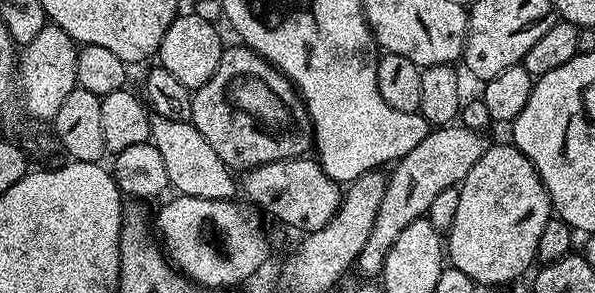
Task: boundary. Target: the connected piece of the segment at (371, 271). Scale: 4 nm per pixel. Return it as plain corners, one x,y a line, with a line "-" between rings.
441,125
436,129
430,130
429,135
423,137
423,141
419,141
419,145
415,145
415,149
411,149
411,153
407,153
401,159
396,160
395,166
392,168
394,171
390,170
387,175
383,205
379,205
379,212
376,213
371,234
367,237
367,242
360,251
355,264
357,269
360,268
362,270
360,272
364,276
378,276
382,265
385,263
387,251
395,243
395,239
399,237
400,233
403,233
403,229
411,221
428,216
431,209
431,201
435,201
435,197
439,197
439,193
443,193
443,189
457,187
464,181
467,173
471,173
475,161
479,161
479,157
483,157
487,146
485,138
486,136
482,132
472,131
460,125

